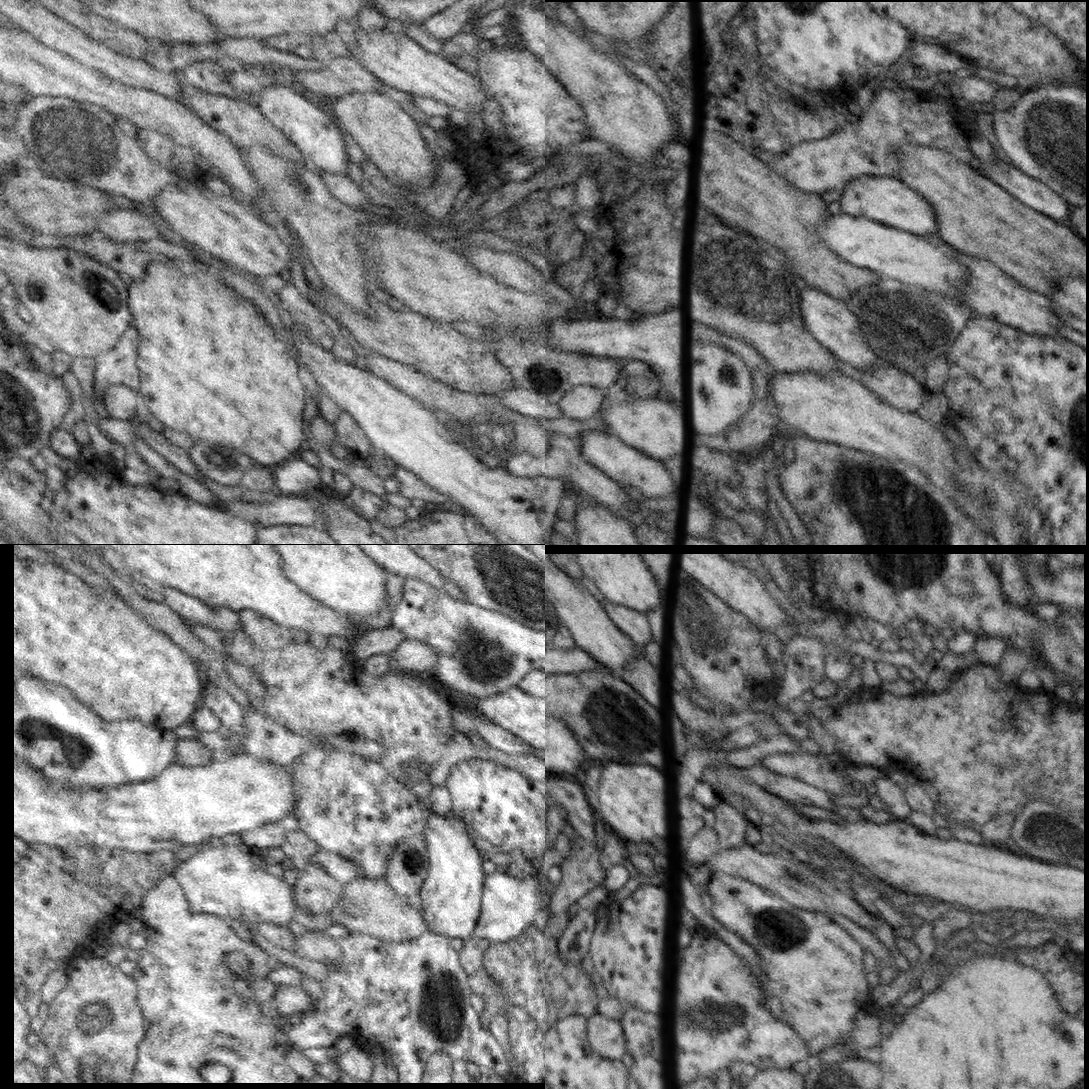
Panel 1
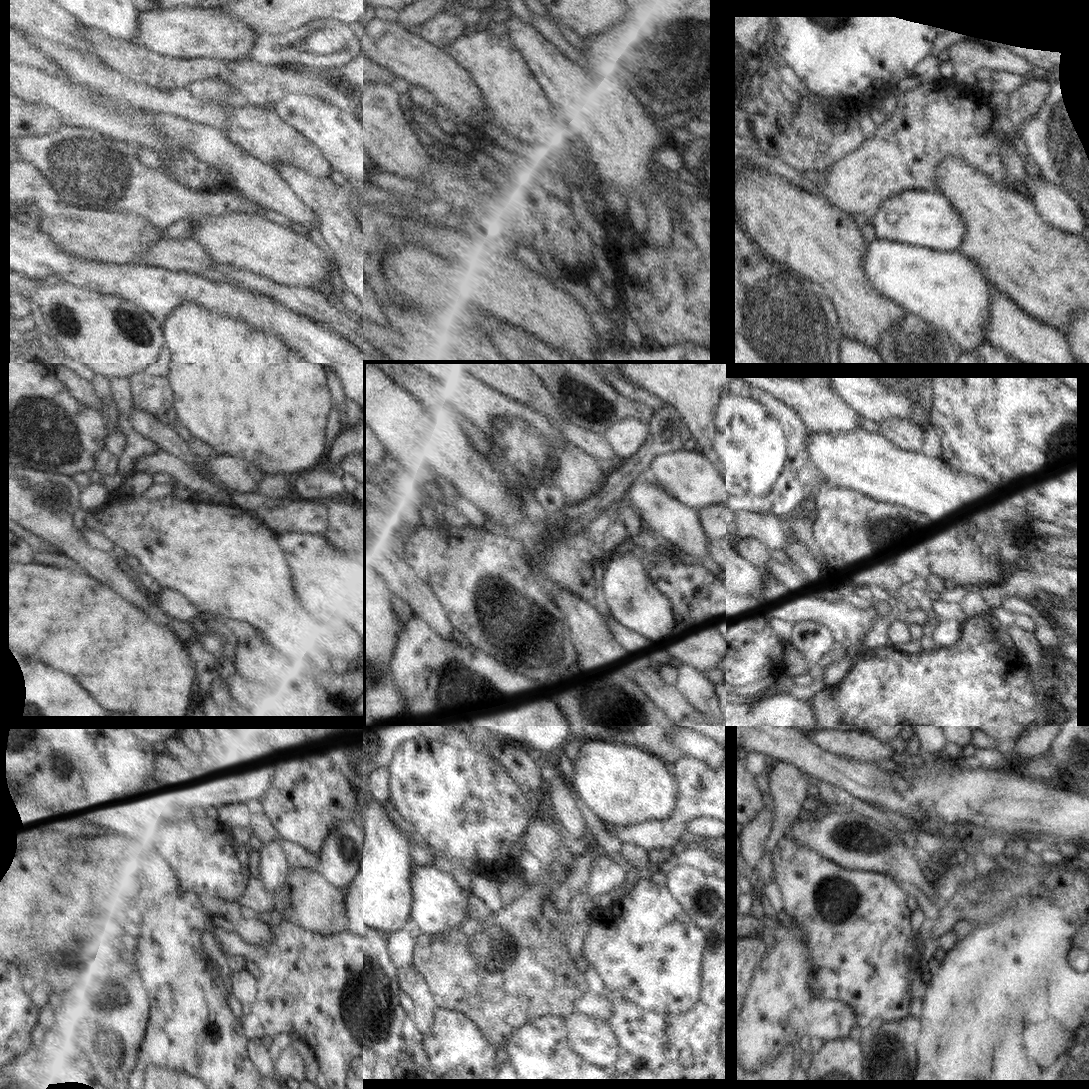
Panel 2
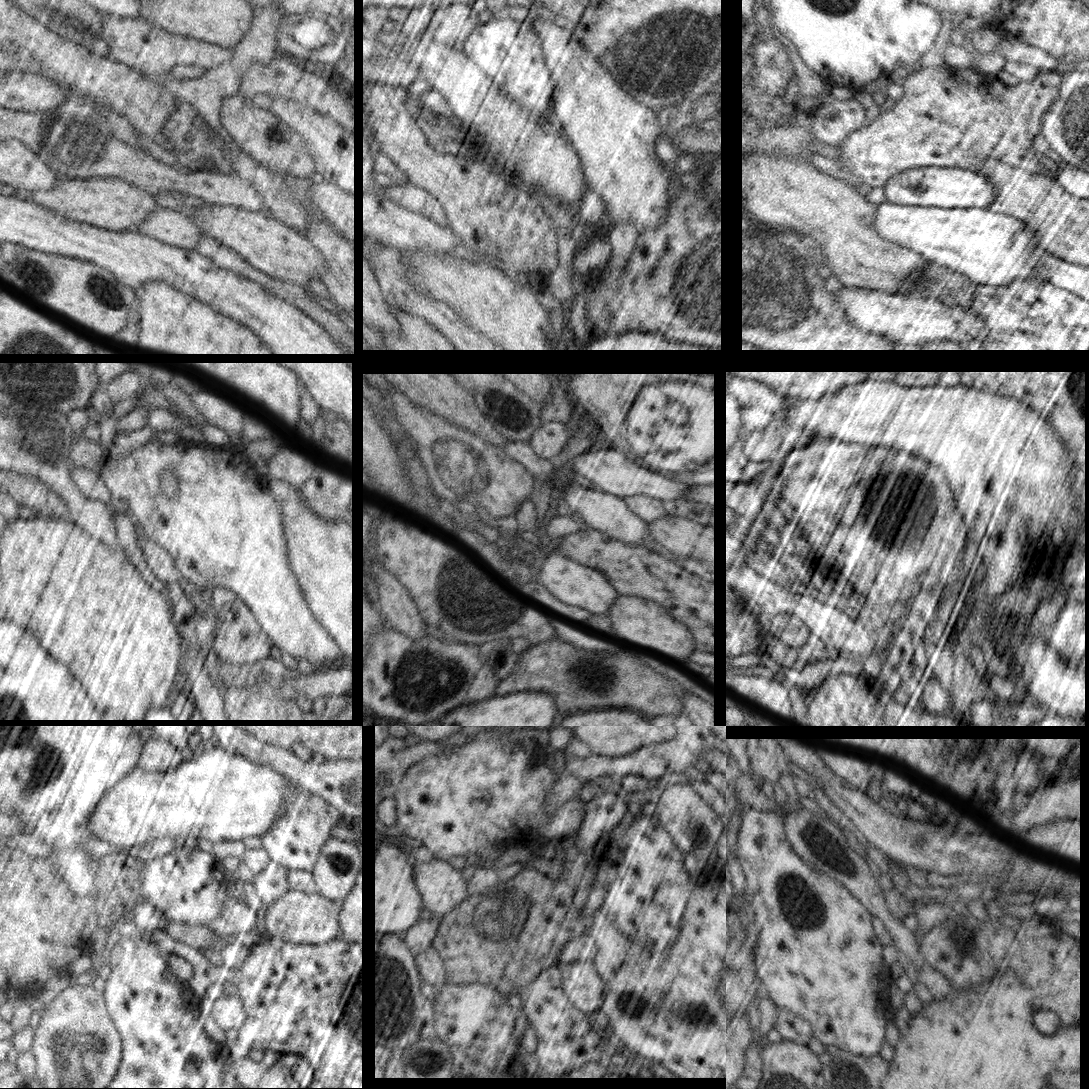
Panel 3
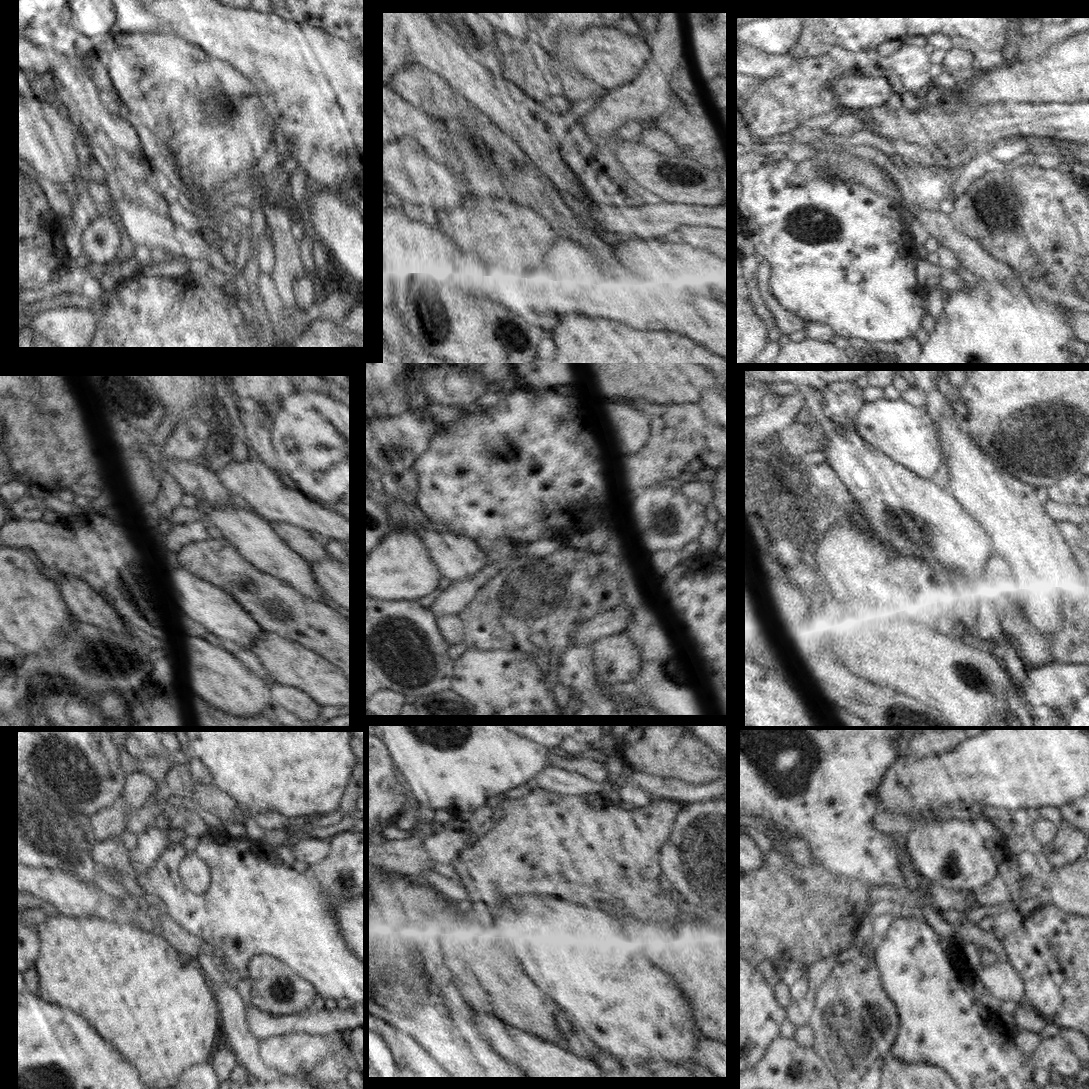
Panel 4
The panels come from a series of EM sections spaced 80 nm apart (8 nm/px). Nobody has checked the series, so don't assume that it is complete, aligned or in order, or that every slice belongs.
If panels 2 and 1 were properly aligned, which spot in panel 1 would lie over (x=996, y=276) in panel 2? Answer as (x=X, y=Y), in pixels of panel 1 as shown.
(x=990, y=258)

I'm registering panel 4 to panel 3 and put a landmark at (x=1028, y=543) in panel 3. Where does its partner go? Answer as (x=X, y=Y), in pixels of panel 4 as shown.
(x=344, y=147)

